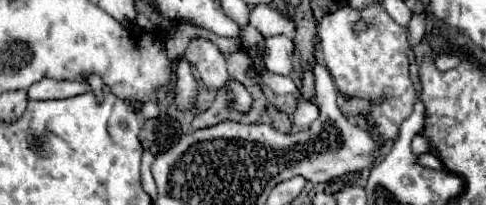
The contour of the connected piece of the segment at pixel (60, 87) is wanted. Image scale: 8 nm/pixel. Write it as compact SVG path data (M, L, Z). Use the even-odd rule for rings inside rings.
M45 79L27 89L29 99L47 101L47 99L67 99L89 91L89 83L77 83L77 81L55 81Z

